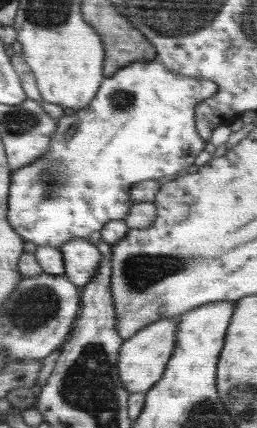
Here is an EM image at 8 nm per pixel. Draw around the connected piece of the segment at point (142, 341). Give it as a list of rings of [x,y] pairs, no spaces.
[[[184,313],[158,319],[141,328],[136,335],[124,340],[118,362],[119,376],[126,391],[148,392],[166,372],[174,348],[177,346],[177,327]]]

